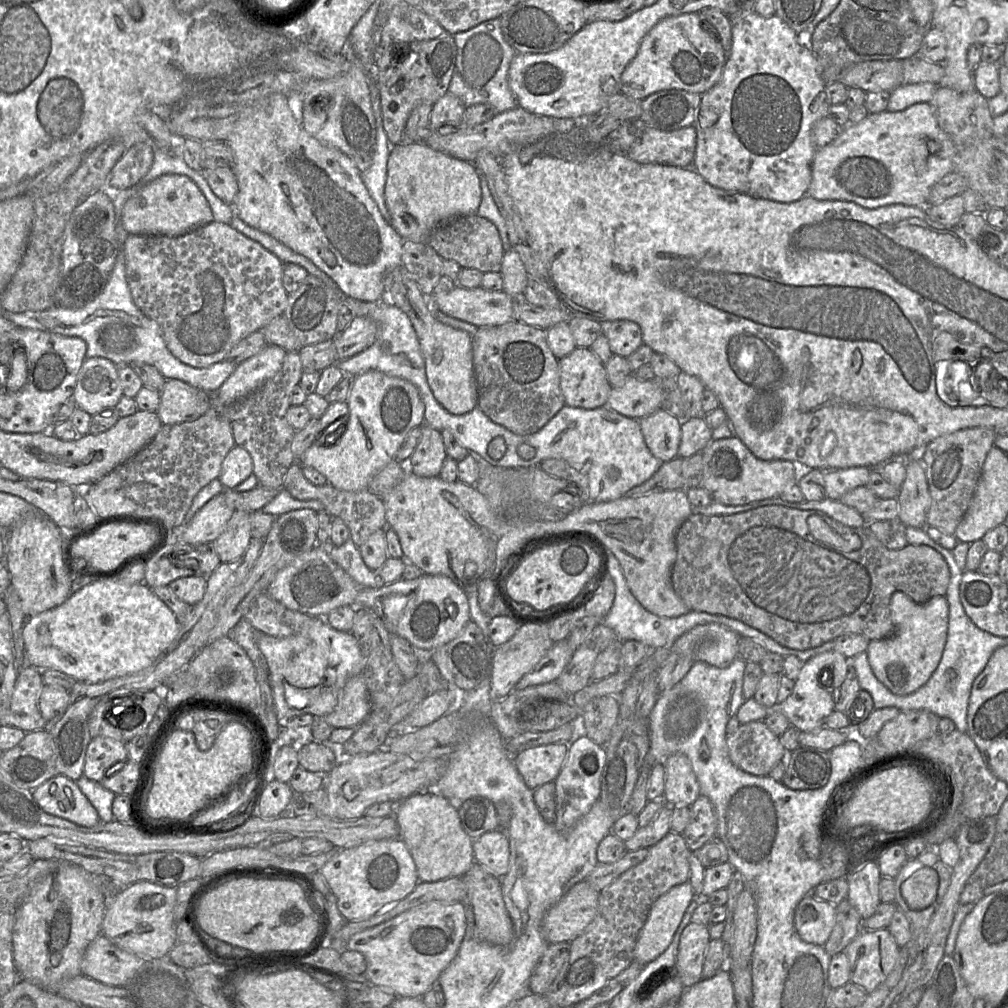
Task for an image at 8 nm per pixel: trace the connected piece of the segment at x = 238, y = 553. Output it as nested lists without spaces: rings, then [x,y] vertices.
[[[236,510],[226,529],[213,542],[222,563],[239,559],[248,548],[251,536],[250,512]]]

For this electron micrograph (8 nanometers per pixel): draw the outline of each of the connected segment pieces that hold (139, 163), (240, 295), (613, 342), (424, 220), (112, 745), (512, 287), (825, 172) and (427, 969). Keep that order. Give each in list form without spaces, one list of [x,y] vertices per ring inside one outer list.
[[[148,142],[128,148],[111,171],[110,184],[121,190],[137,185],[149,171],[153,158],[153,146]]]
[[[211,222],[178,237],[129,234],[121,250],[125,255],[126,279],[135,304],[147,317],[158,324],[169,351],[181,362],[192,367],[204,368],[223,361],[240,340],[261,330],[275,317],[282,315],[286,308],[288,293],[282,283],[283,263],[259,243],[247,238],[228,224]]]
[[[614,320],[604,324],[603,334],[613,355],[627,358],[643,344],[641,328],[630,320]]]
[[[401,142],[392,145],[385,184],[390,224],[403,240],[427,243],[441,222],[455,216],[477,213],[481,202],[479,179],[474,164],[433,150],[424,143]]]
[[[96,736],[87,746],[83,775],[99,782],[113,765],[118,765],[115,768],[116,772],[122,769],[127,761],[126,743],[105,736]]]
[[[513,248],[503,254],[500,274],[503,279],[503,291],[512,298],[521,298],[529,275],[519,253]]]
[[[921,102],[911,105],[902,111],[870,113],[864,120],[856,124],[844,126],[842,133],[826,146],[817,148],[812,164],[812,181],[807,195],[818,200],[845,200],[855,202],[866,208],[879,208],[885,205],[902,204],[906,206],[926,207],[931,188],[945,175],[954,172],[953,157],[956,147],[951,137],[941,129],[938,124],[934,109],[930,103]]]
[[[431,901],[409,909],[377,926],[354,934],[346,949],[360,952],[366,959],[363,973],[367,983],[396,997],[421,998],[436,982],[441,972],[452,962],[464,938],[466,929],[465,904],[462,902]]]

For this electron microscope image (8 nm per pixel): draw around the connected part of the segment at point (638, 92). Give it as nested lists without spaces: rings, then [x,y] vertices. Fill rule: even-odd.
[[[698,12],[668,16],[643,37],[636,56],[622,72],[621,93],[634,100],[670,89],[704,94],[720,80],[726,60],[720,41],[703,29]]]

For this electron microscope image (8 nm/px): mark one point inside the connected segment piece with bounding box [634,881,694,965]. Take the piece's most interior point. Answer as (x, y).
(665, 915)

